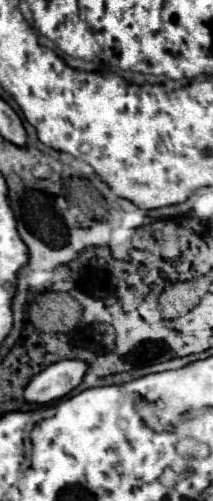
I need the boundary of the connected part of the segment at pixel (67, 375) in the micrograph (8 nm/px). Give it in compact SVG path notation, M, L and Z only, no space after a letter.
M66 359L46 367L40 375L36 375L28 387L24 389L24 399L28 403L50 403L68 395L74 387L78 387L88 369L86 361Z

